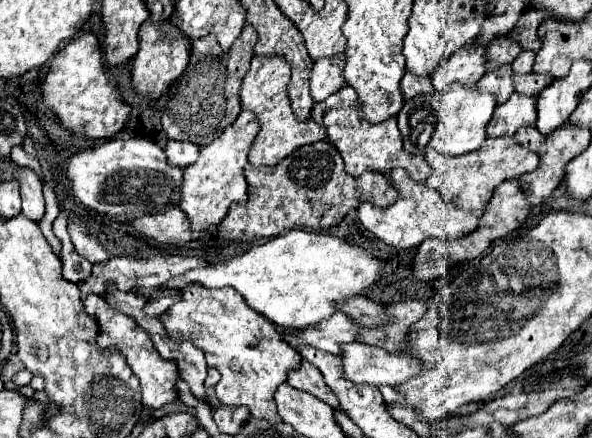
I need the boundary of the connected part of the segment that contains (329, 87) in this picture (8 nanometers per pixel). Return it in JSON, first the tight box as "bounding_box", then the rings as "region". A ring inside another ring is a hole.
{"bounding_box":[311,53,343,103],"region":[[[343,53],[331,57],[331,59],[319,59],[313,65],[311,71],[311,97],[319,103],[327,99],[331,93],[335,93],[339,87],[343,87]]]}

